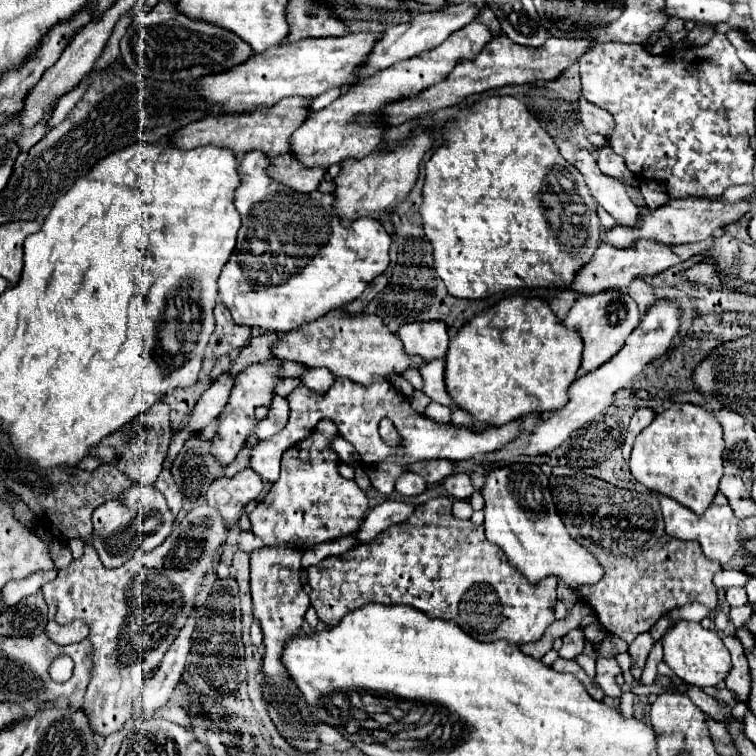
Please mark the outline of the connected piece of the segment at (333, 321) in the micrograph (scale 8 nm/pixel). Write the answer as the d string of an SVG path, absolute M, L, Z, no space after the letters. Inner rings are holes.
M340 308L310 324L300 326L298 330L280 336L278 344L274 346L274 354L282 360L302 362L310 368L328 368L336 376L360 384L368 384L374 378L388 378L390 374L402 374L410 366L422 368L422 362L426 362L418 356L410 358L400 338L394 332L390 332L388 326L376 314L348 316Z

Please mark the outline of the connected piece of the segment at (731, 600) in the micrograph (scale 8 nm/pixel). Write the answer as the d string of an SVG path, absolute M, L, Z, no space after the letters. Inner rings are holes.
M730 588L730 590L726 590L726 600L728 600L728 604L734 608L734 606L744 606L744 604L748 604L748 600L746 600L746 590L744 588Z

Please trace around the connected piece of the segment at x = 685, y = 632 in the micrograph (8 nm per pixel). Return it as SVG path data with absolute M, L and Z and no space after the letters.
M680 620L666 630L660 642L664 646L664 662L674 670L678 678L682 678L688 684L696 684L700 688L716 686L726 678L730 670L728 648L724 646L724 642L720 640L720 636L714 630L706 630L700 624Z

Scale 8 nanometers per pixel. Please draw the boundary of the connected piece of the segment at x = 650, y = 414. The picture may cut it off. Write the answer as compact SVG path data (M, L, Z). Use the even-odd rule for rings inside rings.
M638 408L638 410L634 412L634 416L632 416L632 420L630 420L630 426L628 426L628 438L626 438L626 444L624 444L624 452L626 452L626 454L628 454L634 438L638 436L638 432L640 432L642 428L646 428L646 426L654 420L654 414L656 414L656 412L654 412L652 408Z

